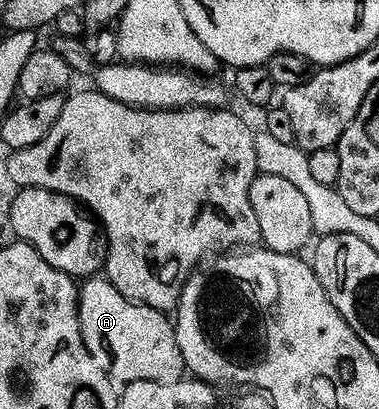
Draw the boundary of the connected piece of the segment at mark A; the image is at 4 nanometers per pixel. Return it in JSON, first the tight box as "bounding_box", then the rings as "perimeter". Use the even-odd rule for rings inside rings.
{"bounding_box":[78,276,187,384],"perimeter":[[[91,276],[78,286],[78,319],[80,332],[84,336],[84,344],[100,364],[100,368],[115,384],[146,380],[158,382],[175,382],[187,373],[184,356],[180,352],[180,344],[176,344],[176,332],[173,321],[163,311],[148,308],[120,296],[116,288],[104,276]]]}

